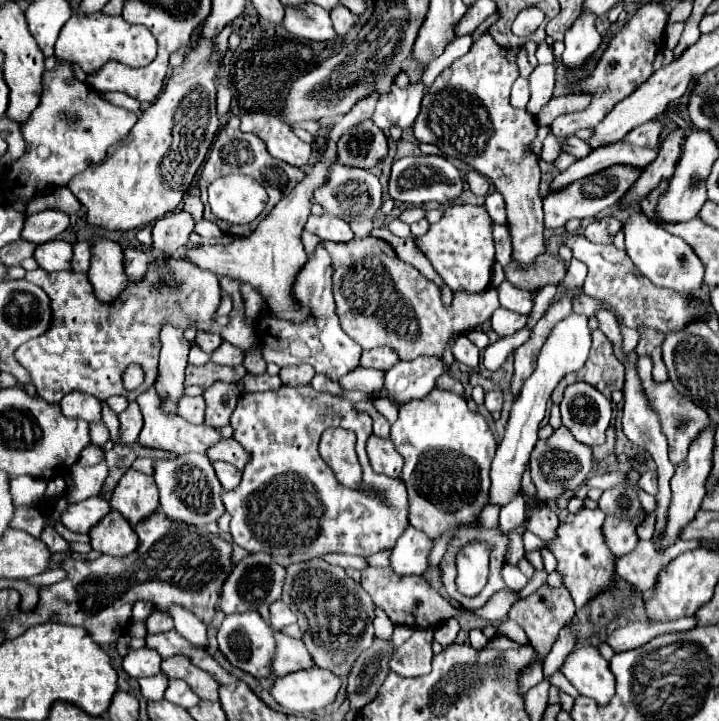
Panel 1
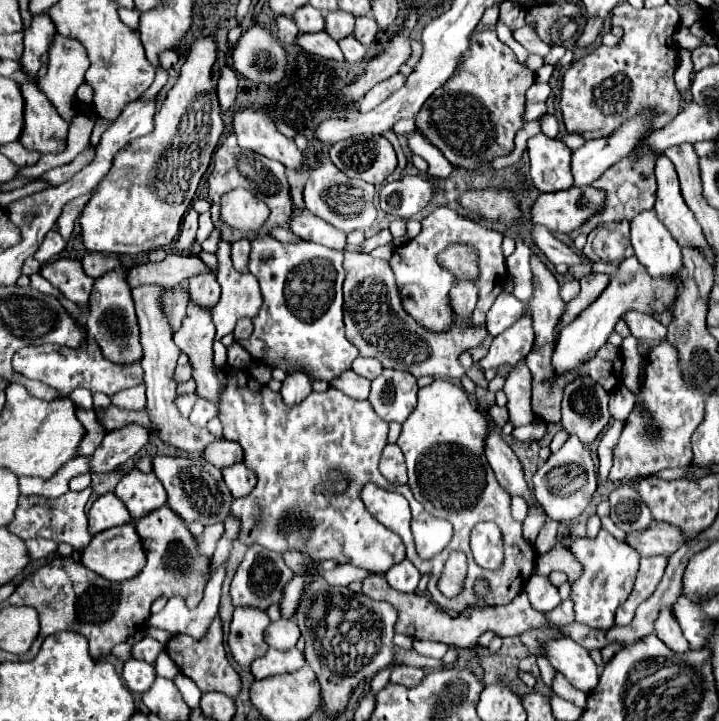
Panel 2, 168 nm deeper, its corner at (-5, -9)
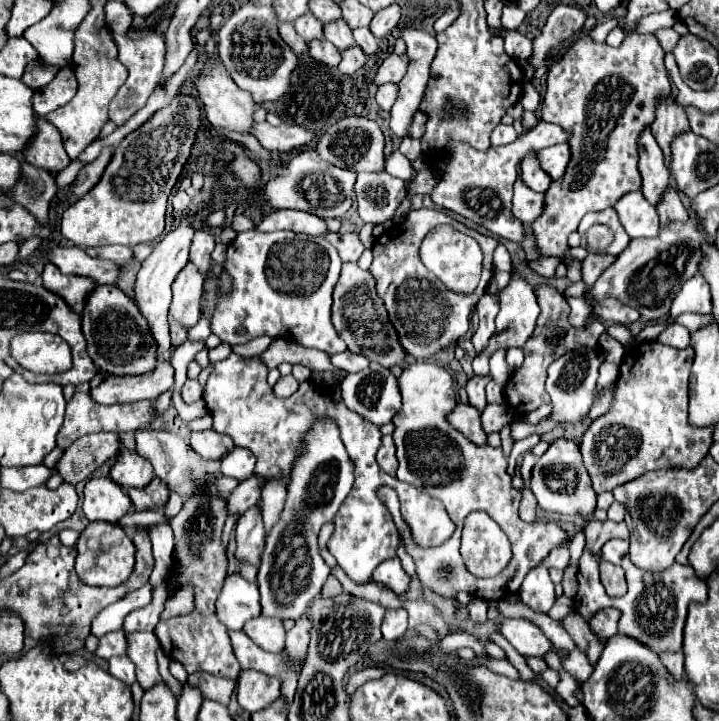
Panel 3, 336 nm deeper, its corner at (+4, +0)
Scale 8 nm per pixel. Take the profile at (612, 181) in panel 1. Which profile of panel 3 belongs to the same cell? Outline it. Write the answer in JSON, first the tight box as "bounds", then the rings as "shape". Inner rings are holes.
{"bounds":[512,179,544,225],"shape":[[[520,179],[514,183],[514,199],[512,199],[512,215],[520,219],[524,225],[530,225],[540,211],[544,209],[544,193],[536,193],[528,189]]]}

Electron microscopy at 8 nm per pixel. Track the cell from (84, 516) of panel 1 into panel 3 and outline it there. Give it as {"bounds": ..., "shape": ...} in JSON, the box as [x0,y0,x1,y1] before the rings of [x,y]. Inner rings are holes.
{"bounds":[82,477,132,523],"shape":[[[92,477],[84,487],[82,507],[88,521],[118,523],[132,509],[132,501],[110,477]]]}

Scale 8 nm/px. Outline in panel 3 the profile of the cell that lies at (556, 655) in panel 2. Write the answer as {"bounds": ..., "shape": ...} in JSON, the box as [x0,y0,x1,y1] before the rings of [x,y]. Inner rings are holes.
{"bounds":[498,619,552,657],"shape":[[[504,619],[498,625],[498,631],[524,657],[544,657],[552,649],[552,643],[544,633],[526,619]]]}

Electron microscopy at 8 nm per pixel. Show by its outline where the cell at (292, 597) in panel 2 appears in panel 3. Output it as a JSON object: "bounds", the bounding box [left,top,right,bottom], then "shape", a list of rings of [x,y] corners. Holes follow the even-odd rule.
{"bounds":[258,419,354,619],"shape":[[[318,419],[304,437],[298,463],[288,481],[288,495],[278,523],[266,533],[266,547],[258,567],[258,587],[262,615],[278,619],[298,619],[310,601],[320,593],[330,575],[330,567],[316,551],[316,529],[332,521],[340,503],[354,483],[352,461],[340,439],[340,429],[332,419]]]}

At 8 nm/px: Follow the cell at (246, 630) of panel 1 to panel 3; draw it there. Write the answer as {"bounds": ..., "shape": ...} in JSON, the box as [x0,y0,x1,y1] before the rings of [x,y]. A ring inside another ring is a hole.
{"bounds":[216,573,260,631],"shape":[[[240,573],[228,575],[216,601],[216,609],[218,619],[226,625],[226,629],[240,631],[246,621],[260,615],[258,585],[246,581]]]}

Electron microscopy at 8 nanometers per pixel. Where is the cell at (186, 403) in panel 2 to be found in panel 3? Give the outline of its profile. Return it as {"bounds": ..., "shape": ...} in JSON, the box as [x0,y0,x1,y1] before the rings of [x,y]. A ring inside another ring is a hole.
{"bounds":[56,391,156,449],"shape":[[[76,391],[72,399],[68,401],[64,423],[60,427],[60,435],[56,437],[56,445],[60,449],[68,449],[78,437],[88,433],[100,433],[100,431],[112,431],[112,433],[124,433],[124,431],[136,431],[140,427],[146,427],[156,417],[156,411],[152,407],[152,401],[136,401],[126,405],[96,405],[90,399],[90,393]]]}

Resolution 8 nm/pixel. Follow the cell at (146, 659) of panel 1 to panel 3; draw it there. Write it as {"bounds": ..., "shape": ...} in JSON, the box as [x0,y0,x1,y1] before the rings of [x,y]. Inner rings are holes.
{"bounds":[108,657,136,687],"shape":[[[112,657],[108,661],[108,673],[114,675],[116,679],[120,679],[122,683],[126,683],[128,687],[136,681],[136,677],[134,677],[134,663],[128,657]]]}

